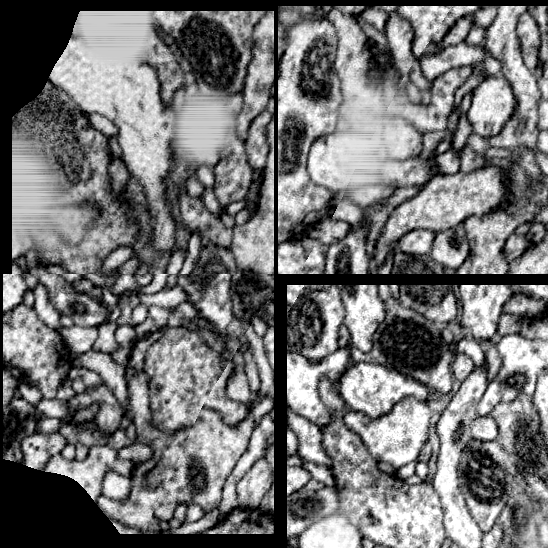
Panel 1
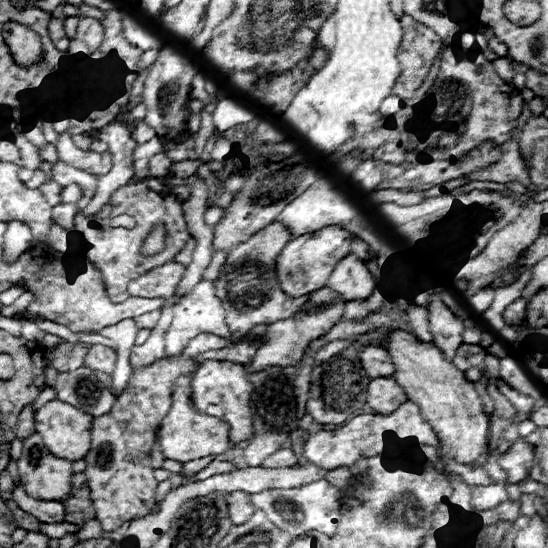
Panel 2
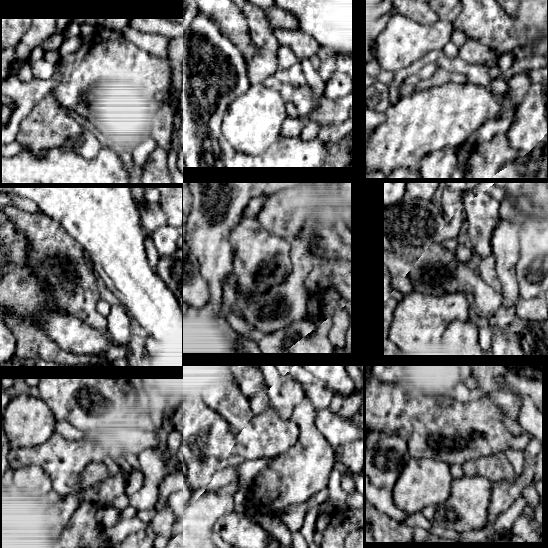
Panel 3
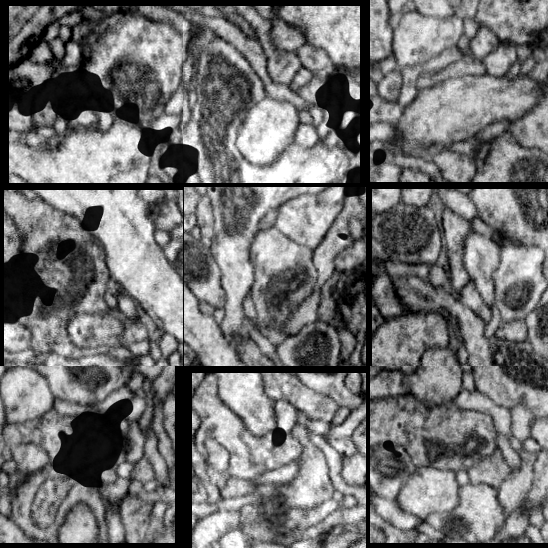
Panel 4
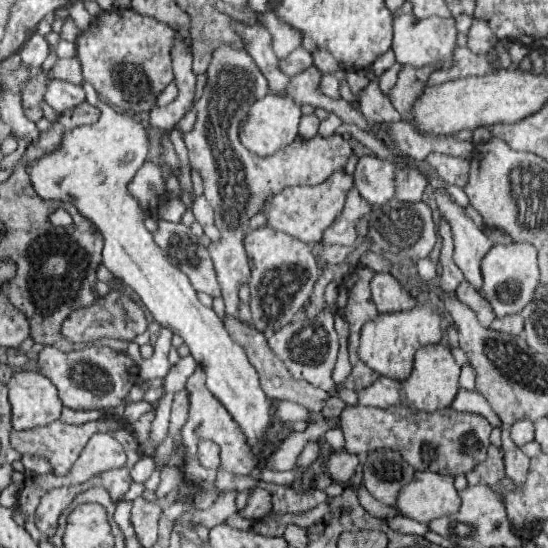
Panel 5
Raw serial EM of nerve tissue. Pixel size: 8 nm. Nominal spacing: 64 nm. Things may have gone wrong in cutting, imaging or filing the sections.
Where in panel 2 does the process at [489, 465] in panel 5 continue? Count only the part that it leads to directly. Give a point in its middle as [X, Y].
[79, 512]

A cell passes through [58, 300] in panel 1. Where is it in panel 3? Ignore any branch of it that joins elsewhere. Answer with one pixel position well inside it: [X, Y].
[95, 403]

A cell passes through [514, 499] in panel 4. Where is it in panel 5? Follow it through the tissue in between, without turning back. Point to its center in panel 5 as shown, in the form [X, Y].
[520, 384]

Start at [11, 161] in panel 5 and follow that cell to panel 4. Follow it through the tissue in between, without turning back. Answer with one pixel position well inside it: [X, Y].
[41, 135]

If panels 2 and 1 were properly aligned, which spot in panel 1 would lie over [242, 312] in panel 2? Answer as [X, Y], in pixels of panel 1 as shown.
[316, 334]

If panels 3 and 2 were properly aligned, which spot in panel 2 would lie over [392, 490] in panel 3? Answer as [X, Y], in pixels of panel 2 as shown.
[60, 401]

